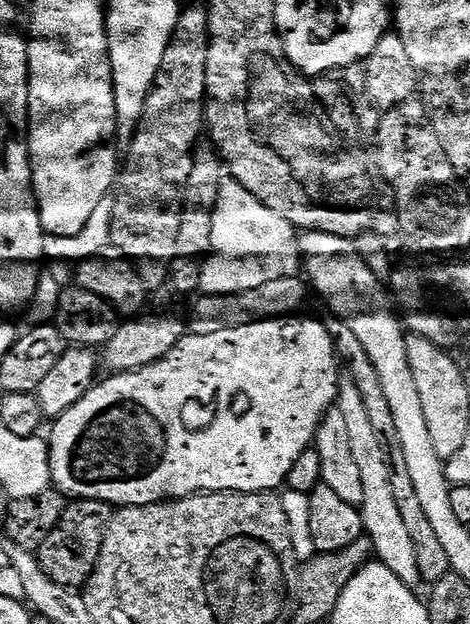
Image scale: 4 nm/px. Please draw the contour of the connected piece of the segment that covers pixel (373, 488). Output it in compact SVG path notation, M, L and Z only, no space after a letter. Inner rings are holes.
M339 381L336 409L340 412L340 416L344 416L352 447L352 456L360 468L360 477L364 488L364 500L360 507L362 529L365 537L369 538L370 543L374 546L374 558L383 562L388 568L388 572L392 572L406 586L417 587L422 582L422 577L420 568L416 565L416 547L412 545L412 539L410 539L404 520L400 517L400 508L396 504L390 487L390 469L388 460L384 456L384 448L380 448L380 440L376 436L376 431L372 429L364 400L361 399L360 392L357 391L354 382Z

